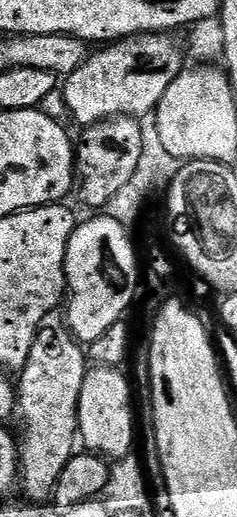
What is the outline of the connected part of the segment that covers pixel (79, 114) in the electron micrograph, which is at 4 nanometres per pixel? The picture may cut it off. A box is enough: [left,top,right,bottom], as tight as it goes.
[62,32,186,128]

